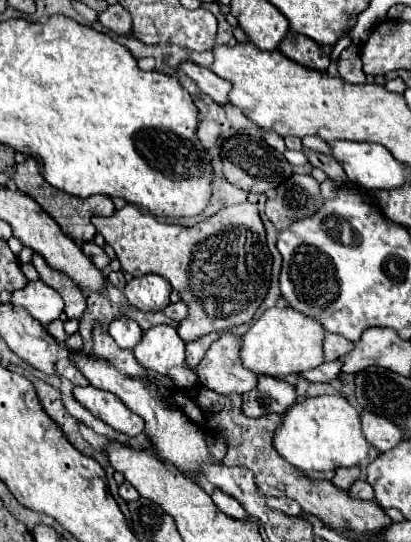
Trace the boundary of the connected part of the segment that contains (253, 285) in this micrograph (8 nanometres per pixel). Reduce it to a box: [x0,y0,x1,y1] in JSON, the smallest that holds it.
[91,204,271,342]

